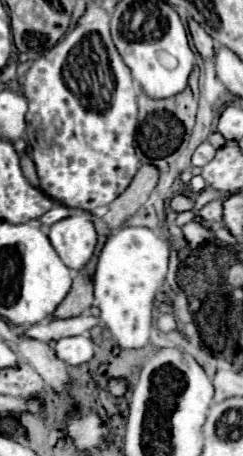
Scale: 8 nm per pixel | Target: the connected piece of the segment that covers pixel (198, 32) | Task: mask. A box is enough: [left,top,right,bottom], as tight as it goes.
[188,18,214,58]

